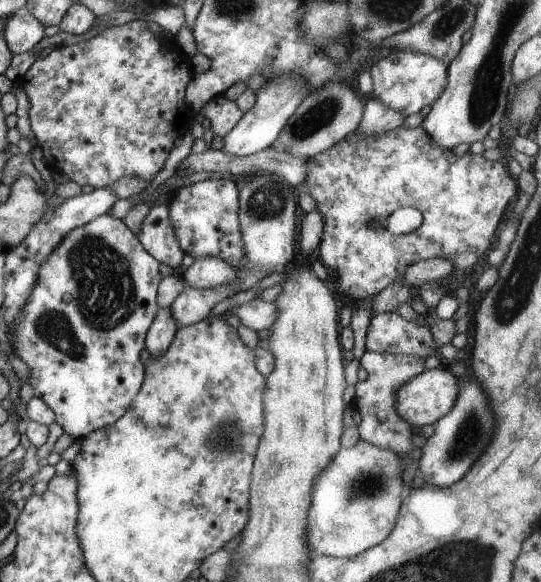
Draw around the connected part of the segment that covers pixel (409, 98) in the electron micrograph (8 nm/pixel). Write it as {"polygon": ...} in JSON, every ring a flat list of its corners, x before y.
{"polygon":[[391,50,390,53,375,61,371,66,370,77,372,78,373,84,368,96,380,100,382,105,386,107,398,110,404,114,405,118,407,115,421,110,426,104,432,104,431,102,441,94,441,91,446,85,446,70,447,64,435,57,411,51]]}

